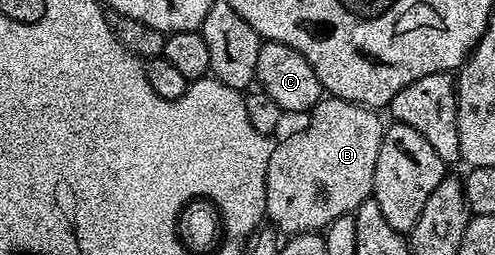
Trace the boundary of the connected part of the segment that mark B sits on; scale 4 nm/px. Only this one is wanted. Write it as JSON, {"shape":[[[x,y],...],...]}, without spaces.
{"shape":[[[325,97],[313,108],[308,116],[309,124],[302,131],[287,136],[282,143],[274,146],[267,165],[265,213],[268,222],[273,222],[272,226],[278,232],[285,231],[286,236],[320,232],[328,223],[335,221],[335,217],[356,212],[358,205],[372,196],[379,145],[386,128],[377,115],[380,114],[372,107],[362,107],[346,99]]]}

